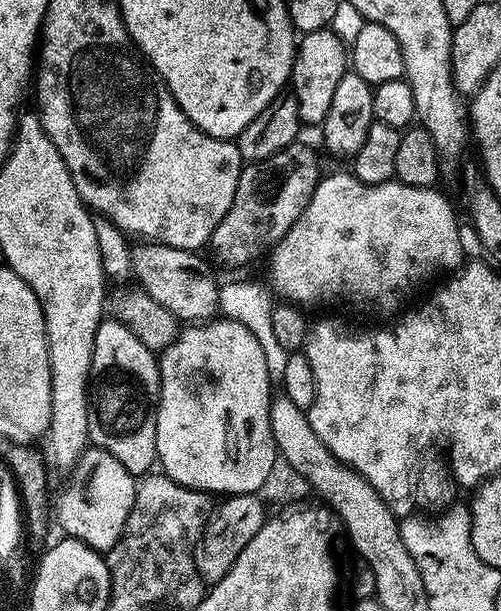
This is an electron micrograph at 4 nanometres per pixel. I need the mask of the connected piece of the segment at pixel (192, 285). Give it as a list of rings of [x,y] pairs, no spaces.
[[[146,242],[136,246],[132,251],[133,277],[140,284],[139,287],[154,298],[160,306],[174,313],[176,318],[182,322],[197,324],[213,319],[219,311],[219,285],[208,272],[205,262],[199,257],[200,254],[191,249],[166,247],[164,244],[153,244]]]

